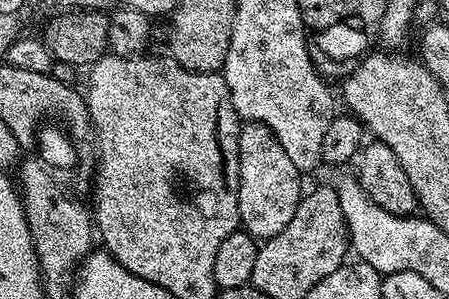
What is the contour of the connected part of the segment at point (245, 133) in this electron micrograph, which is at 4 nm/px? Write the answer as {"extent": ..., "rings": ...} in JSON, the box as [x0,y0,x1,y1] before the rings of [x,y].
{"extent":[239,122,303,240],"rings":[[[245,122],[239,132],[239,223],[253,239],[266,240],[279,236],[303,197],[302,171],[291,164],[283,144],[261,122]]]}

